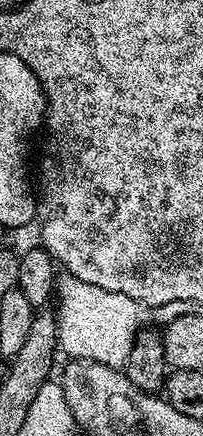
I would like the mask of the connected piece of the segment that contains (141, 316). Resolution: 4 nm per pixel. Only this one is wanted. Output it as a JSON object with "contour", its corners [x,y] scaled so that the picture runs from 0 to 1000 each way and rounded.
{"contour":[[[330,628],[291,635],[266,672],[271,697],[266,716],[286,727],[291,745],[276,784],[291,805],[300,810],[315,805],[355,826],[532,837],[586,846],[616,842],[670,771],[734,741],[724,734],[744,725],[773,725],[793,739],[823,739],[877,722],[877,706],[862,697],[808,697],[754,716],[724,697],[680,693],[660,683],[621,683],[621,674],[562,674],[562,665],[502,665],[502,656],[443,656],[443,647],[404,647],[404,638],[365,638]]]}

